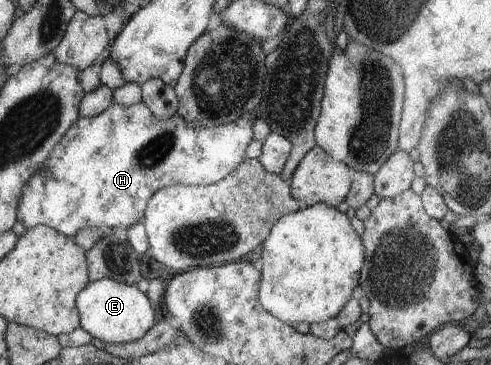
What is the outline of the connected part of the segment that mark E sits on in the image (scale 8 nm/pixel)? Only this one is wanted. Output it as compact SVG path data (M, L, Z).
M111 279L89 282L77 295L77 308L81 316L80 327L105 344L132 343L142 339L154 327L156 313L150 299L134 284L116 283Z

